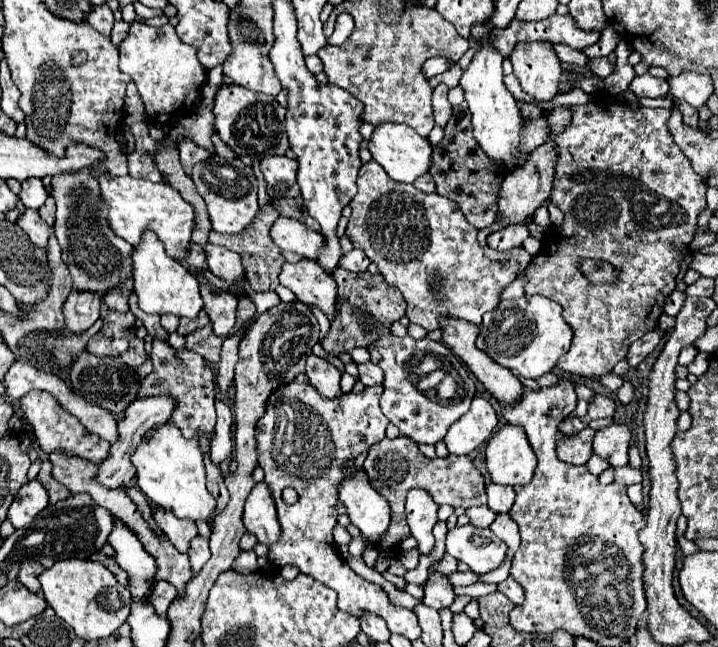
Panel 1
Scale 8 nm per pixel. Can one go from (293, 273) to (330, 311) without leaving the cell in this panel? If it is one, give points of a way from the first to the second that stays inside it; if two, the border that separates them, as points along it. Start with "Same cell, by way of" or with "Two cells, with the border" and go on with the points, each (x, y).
Same cell, by way of (318, 289)

